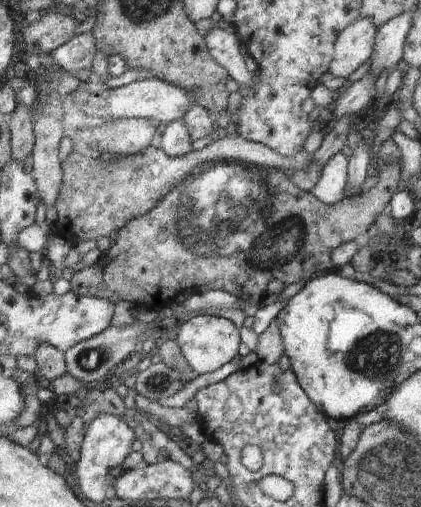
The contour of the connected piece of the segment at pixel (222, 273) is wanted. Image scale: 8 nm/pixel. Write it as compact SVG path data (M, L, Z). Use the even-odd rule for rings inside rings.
M401 160L379 167L378 183L370 190L341 202L326 205L313 193L302 191L279 169L247 165L237 161L213 161L195 167L181 182L149 212L130 218L117 232L117 239L91 267L77 270L70 279L71 291L109 299L117 304L119 298L129 300L134 307L155 310L176 305L175 298L187 291L225 290L238 298L249 298L258 306L265 298L269 280L281 280L289 285L302 278L314 277L333 269L330 252L337 246L365 234L377 214L390 212L389 201L401 188Z

